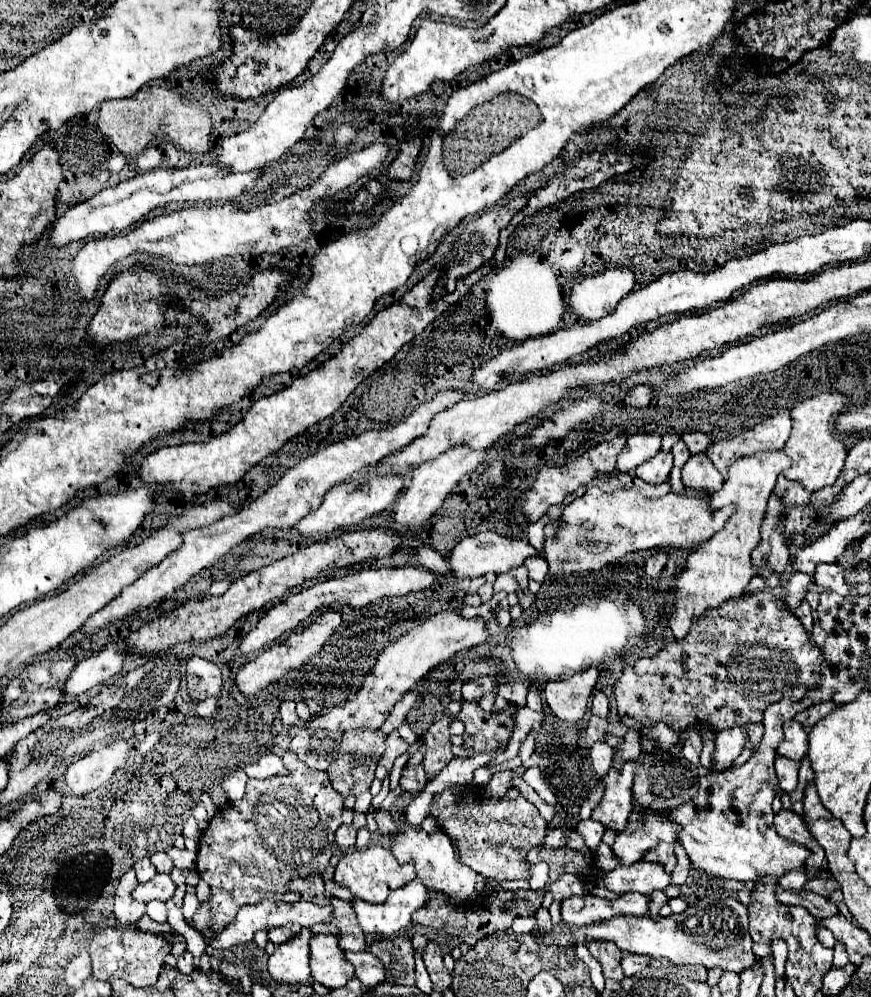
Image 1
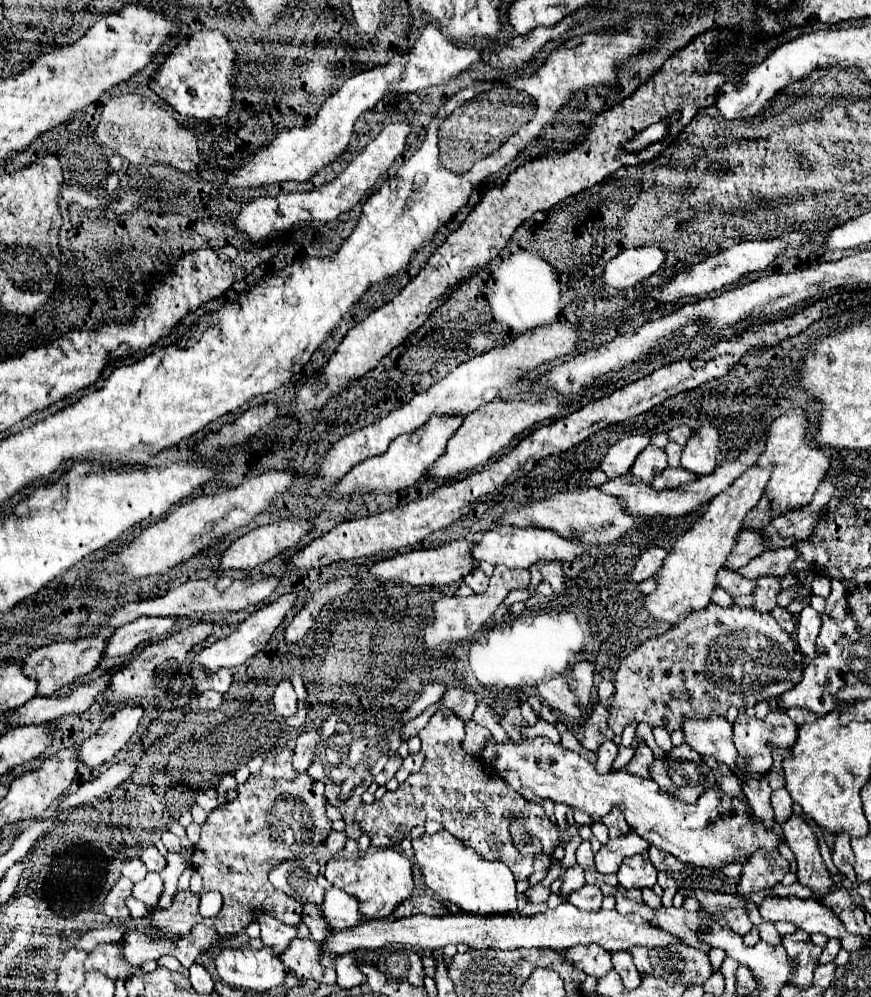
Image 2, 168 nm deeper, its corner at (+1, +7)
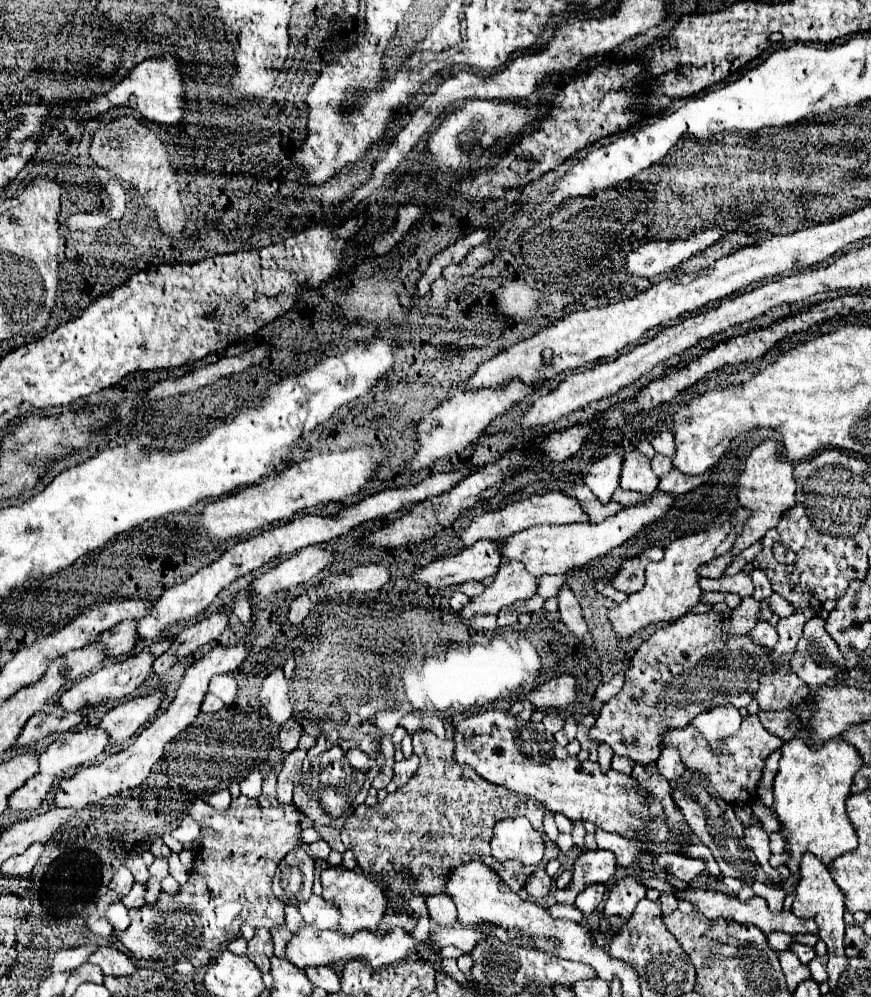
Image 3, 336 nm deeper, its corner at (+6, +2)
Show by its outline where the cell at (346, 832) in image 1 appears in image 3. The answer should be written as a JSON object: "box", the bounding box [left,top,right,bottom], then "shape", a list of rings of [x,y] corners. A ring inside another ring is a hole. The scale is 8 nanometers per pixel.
{"box":[308,840,330,860],"shape":[[[316,840],[316,842],[308,844],[308,850],[314,858],[320,858],[320,860],[326,860],[328,854],[330,854],[330,846],[326,846],[322,840]]]}

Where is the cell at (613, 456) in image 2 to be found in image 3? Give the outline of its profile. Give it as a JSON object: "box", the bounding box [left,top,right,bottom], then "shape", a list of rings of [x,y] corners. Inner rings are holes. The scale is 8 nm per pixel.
{"box":[584,454,622,504],"shape":[[[608,454],[602,460],[594,462],[590,472],[584,478],[584,484],[596,494],[596,498],[602,504],[608,504],[612,498],[614,490],[618,488],[618,478],[620,478],[620,468],[622,468],[622,456],[618,454]]]}

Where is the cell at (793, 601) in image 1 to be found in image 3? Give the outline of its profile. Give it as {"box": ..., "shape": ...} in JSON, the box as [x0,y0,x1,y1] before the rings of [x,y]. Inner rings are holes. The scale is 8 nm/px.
{"box":[724,596,760,640],"shape":[[[752,596],[744,598],[742,604],[730,612],[730,620],[724,622],[724,640],[728,636],[748,634],[756,626],[758,608],[760,608],[760,602],[756,602]]]}

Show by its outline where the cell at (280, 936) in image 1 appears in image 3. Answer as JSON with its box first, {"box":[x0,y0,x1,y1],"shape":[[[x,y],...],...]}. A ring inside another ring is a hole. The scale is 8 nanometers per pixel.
{"box":[246,928,274,978],"shape":[[[258,928],[256,936],[252,940],[248,940],[246,956],[260,968],[264,978],[270,978],[268,962],[270,962],[270,956],[274,956],[274,944],[272,944],[272,936],[266,928]]]}

